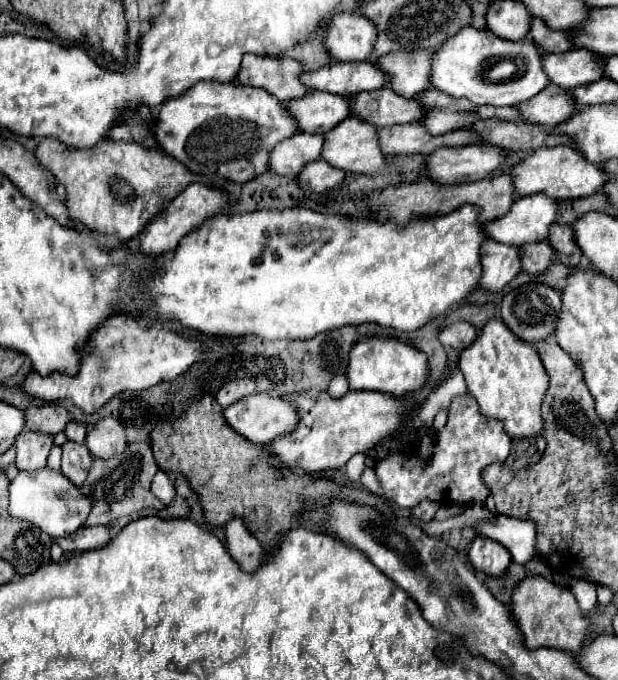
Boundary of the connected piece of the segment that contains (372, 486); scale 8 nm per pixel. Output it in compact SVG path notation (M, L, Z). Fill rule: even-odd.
M365 468L363 476L361 476L361 484L363 484L363 486L369 490L369 492L377 494L379 482L377 482L377 478L375 478L375 472L373 472L373 468Z

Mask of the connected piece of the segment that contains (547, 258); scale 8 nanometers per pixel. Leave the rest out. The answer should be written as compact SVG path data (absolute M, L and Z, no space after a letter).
M545 240L545 242L521 246L521 256L523 256L521 264L523 264L525 272L529 272L529 274L541 274L541 272L545 272L553 264L555 250Z

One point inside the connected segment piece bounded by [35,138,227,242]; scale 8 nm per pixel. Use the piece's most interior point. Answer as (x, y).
(115, 188)

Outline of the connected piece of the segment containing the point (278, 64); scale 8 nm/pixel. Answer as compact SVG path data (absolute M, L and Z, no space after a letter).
M245 54L239 82L245 86L259 86L269 90L281 102L297 100L309 94L309 88L301 84L303 64L293 58L271 58Z

